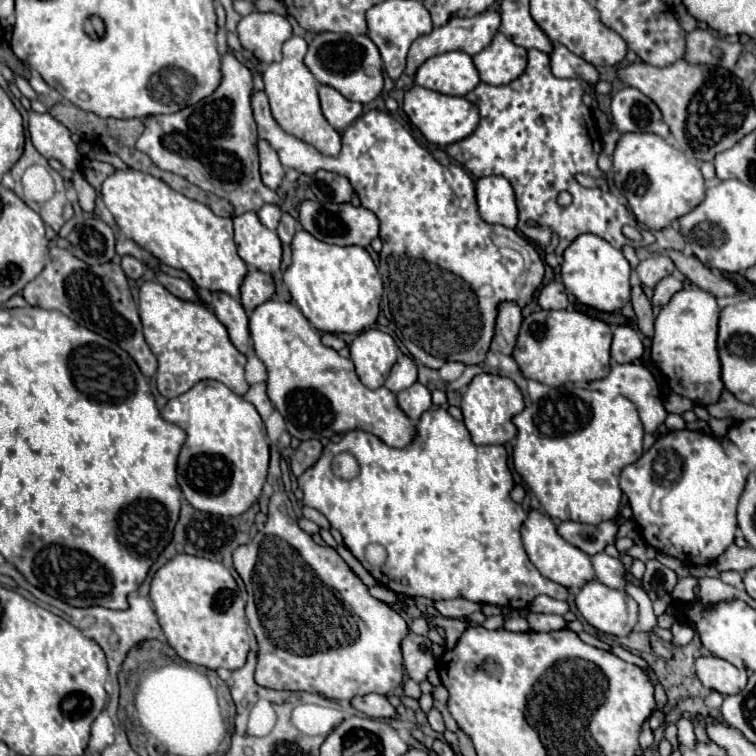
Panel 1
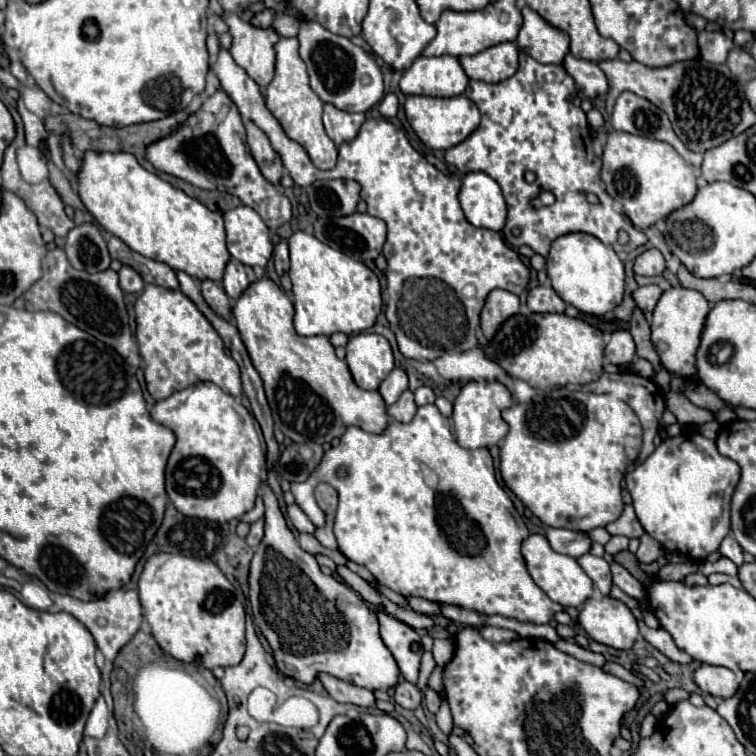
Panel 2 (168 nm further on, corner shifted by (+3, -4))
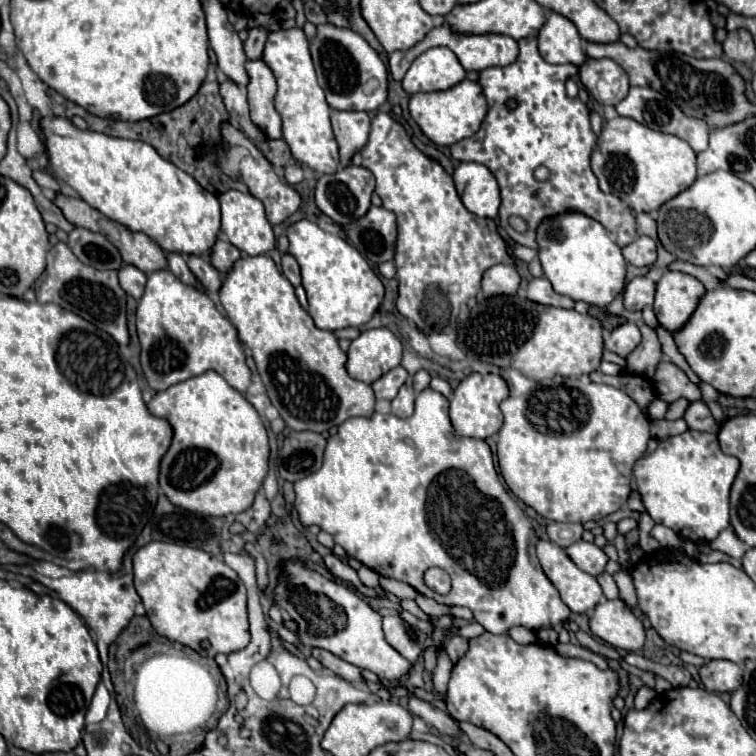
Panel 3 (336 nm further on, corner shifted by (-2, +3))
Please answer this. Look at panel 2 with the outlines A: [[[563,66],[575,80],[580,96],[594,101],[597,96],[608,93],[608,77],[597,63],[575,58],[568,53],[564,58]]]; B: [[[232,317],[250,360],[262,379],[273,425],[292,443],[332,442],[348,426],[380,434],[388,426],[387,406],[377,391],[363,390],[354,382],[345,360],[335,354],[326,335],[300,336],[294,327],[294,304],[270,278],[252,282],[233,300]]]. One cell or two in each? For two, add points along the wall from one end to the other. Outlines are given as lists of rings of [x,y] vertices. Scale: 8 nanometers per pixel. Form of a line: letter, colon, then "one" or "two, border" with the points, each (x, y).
A: one
B: one

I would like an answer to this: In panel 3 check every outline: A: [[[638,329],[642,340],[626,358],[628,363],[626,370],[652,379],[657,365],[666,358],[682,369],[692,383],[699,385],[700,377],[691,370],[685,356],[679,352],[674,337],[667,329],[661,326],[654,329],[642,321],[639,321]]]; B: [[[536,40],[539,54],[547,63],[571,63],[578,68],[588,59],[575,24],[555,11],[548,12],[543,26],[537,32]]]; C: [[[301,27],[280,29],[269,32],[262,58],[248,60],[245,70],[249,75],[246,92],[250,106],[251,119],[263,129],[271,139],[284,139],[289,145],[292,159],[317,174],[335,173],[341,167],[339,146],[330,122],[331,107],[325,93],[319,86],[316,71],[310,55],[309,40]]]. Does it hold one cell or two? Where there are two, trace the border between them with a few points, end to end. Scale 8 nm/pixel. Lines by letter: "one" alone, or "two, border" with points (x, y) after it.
A: two, border (655, 329), (660, 349), (665, 357)
B: one
C: two, border (262, 57), (262, 60), (272, 71), (276, 82), (273, 106), (281, 120), (282, 138)

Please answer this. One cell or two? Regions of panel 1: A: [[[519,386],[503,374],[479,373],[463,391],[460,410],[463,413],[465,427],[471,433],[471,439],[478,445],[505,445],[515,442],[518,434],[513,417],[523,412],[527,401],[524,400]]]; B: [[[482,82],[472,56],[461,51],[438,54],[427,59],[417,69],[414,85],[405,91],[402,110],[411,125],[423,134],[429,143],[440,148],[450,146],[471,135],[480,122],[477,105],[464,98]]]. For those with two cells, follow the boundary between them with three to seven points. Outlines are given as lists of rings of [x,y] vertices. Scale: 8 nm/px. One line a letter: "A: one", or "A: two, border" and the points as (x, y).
A: one
B: two, border (414, 84), (417, 83), (449, 95), (464, 96)

